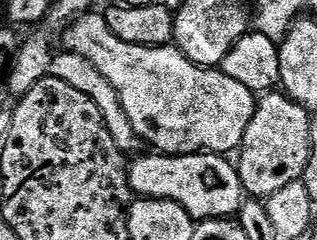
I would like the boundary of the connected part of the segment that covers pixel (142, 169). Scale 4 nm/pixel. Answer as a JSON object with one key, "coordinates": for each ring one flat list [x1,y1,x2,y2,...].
{"coordinates":[[147,152,144,158,130,163,127,175,132,195,140,198,167,198,181,204,185,212,196,222,210,218,234,219,243,207,245,191,236,163,222,154,177,154]]}

